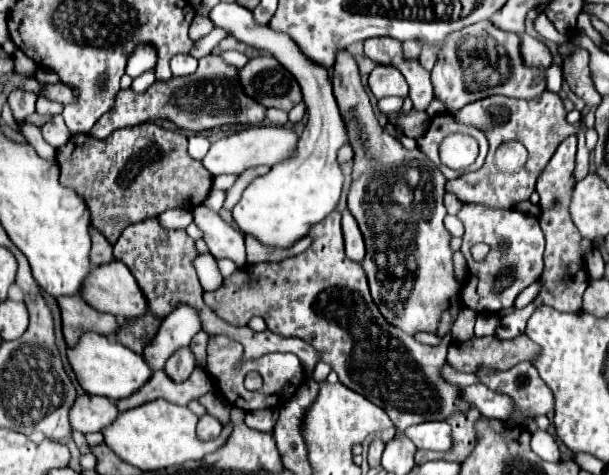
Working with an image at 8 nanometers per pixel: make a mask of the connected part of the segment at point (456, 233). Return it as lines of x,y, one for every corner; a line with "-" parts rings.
446,215
444,225
453,237
461,237
464,234
464,226
457,216

